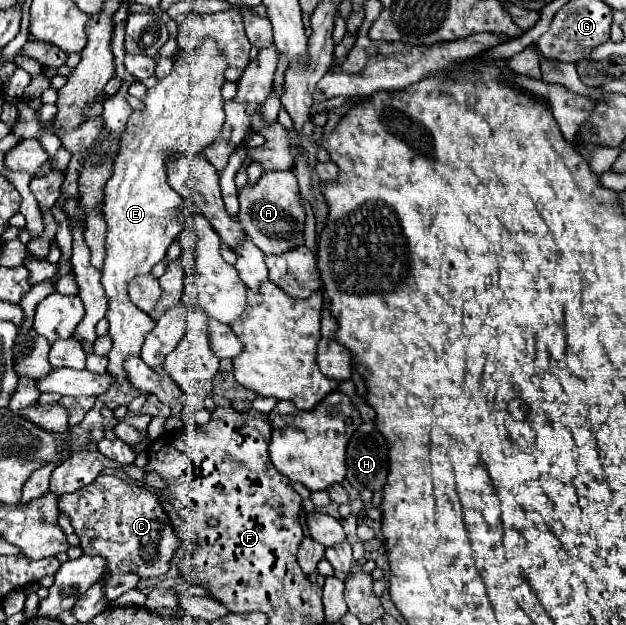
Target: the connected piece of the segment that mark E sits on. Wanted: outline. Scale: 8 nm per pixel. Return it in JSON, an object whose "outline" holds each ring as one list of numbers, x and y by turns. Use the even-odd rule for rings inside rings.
{"outline":[[204,39,196,49,178,49,174,55,170,75,158,79,158,83,142,97,144,109,132,111,122,135,122,149,118,149,116,167,108,179,104,193,104,219,106,219,106,263,102,263,104,289,110,309,106,319,110,321,112,349,108,353,108,371,116,377,120,389,134,389,124,375,124,359,132,353,140,353,146,333,156,325,144,311,140,311,128,297,128,281,150,273,150,269,164,259,166,249,184,227,184,217,178,217,184,201,166,183,166,161,172,151,200,153,204,151,224,125,224,99,220,87,228,69,226,57,218,49,214,39]]}

